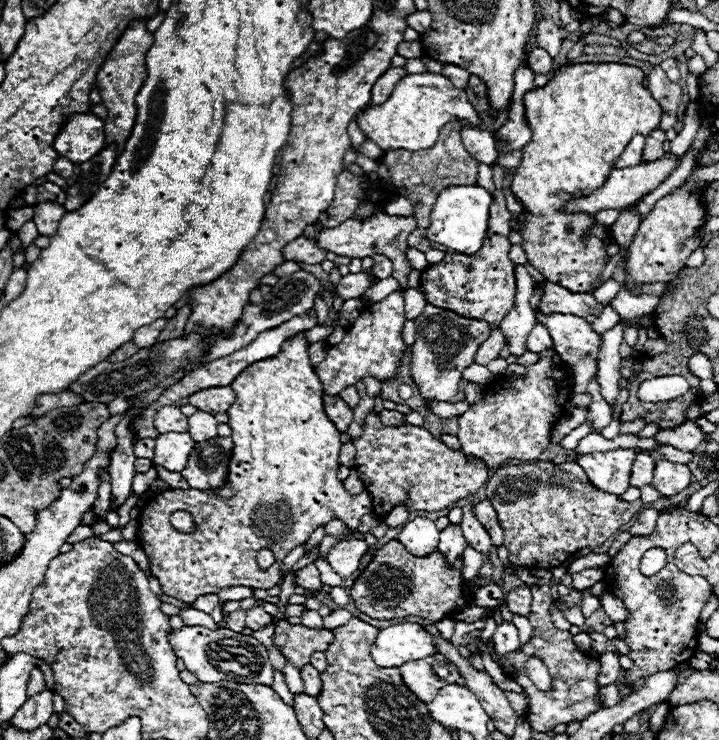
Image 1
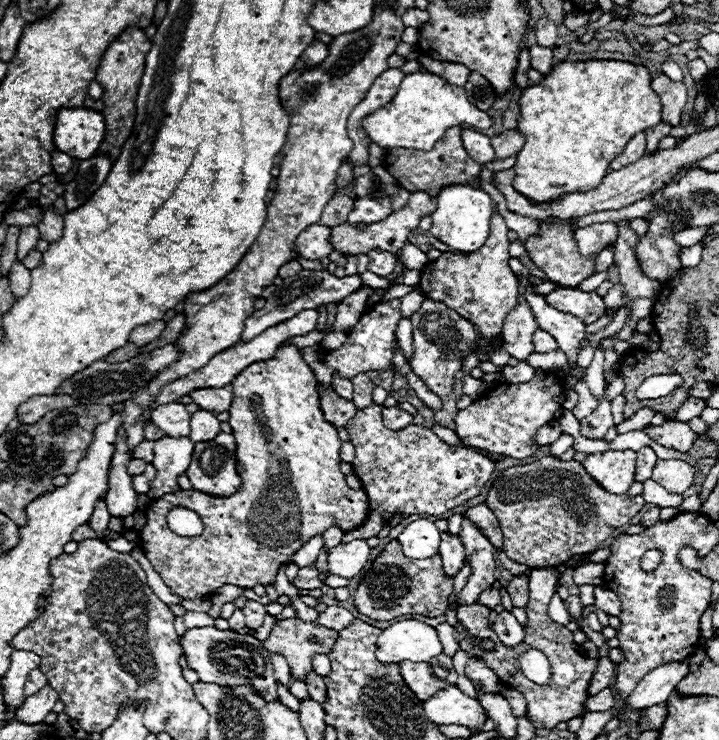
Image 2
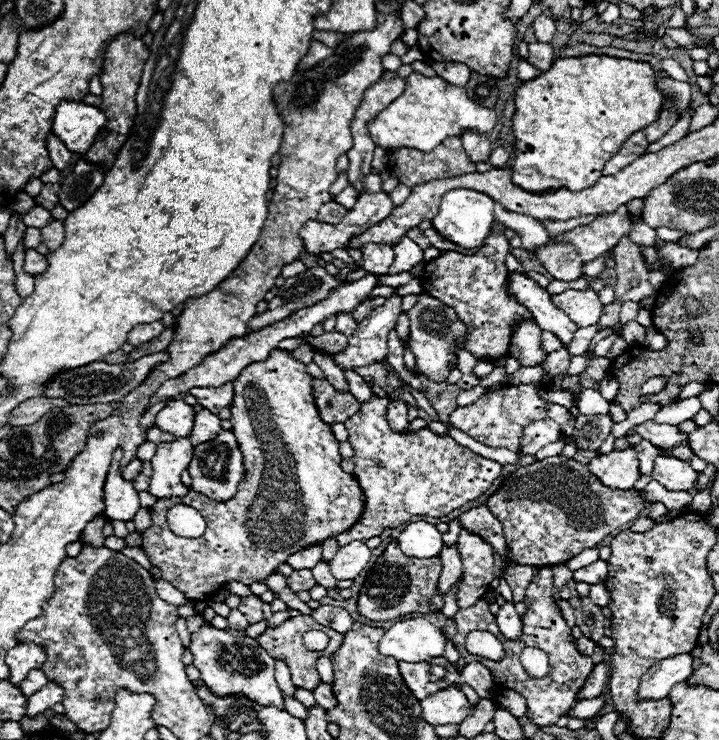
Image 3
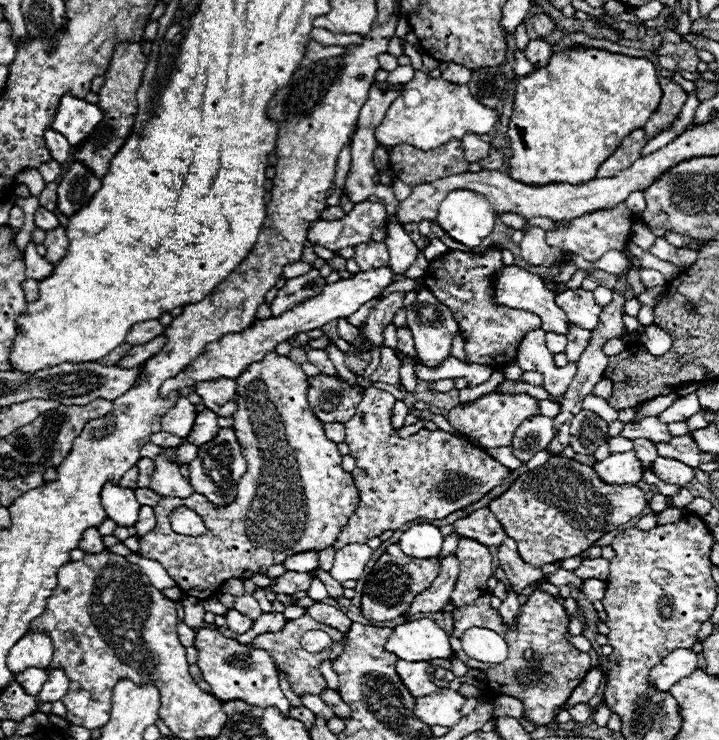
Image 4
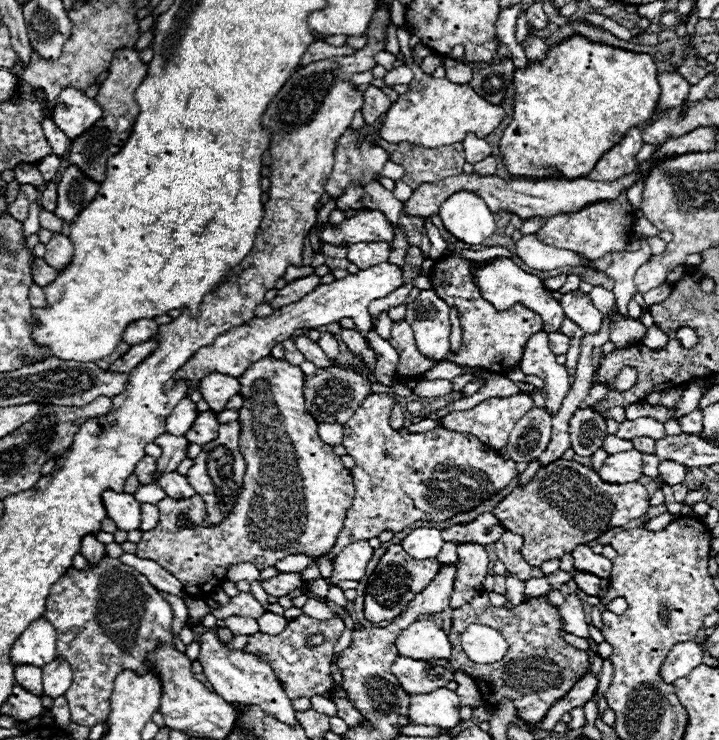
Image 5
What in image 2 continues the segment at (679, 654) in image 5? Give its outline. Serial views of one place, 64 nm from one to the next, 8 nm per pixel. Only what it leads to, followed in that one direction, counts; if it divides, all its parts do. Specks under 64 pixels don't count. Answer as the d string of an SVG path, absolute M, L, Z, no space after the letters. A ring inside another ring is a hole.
M678 660L678 662L668 662L656 666L652 672L648 672L636 690L632 692L628 706L624 710L640 710L648 704L660 704L666 702L676 684L688 674L690 664L688 660Z

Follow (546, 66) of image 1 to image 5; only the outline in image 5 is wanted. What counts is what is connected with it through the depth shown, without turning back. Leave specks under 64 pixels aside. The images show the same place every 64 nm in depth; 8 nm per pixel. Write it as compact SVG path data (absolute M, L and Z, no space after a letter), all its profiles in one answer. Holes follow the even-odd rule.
M532 34L526 36L526 40L522 42L522 48L524 48L524 54L528 60L532 62L538 62L546 56L546 50L548 50L548 44L542 40L542 38L536 38Z

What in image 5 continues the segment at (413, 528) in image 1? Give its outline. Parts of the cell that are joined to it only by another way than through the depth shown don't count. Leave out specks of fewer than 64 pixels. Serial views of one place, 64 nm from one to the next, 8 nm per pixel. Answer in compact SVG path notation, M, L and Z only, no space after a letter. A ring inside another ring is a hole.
M416 528L402 540L400 546L414 560L428 560L428 558L438 556L438 552L442 550L442 544L444 544L444 540L440 536L440 530L436 530L436 528Z

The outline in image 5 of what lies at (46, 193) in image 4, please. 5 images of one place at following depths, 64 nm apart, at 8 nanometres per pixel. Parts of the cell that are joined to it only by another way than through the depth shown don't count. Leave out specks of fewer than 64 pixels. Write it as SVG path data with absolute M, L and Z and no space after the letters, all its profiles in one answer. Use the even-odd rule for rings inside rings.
M50 182L50 184L46 184L46 188L42 190L42 196L40 196L40 206L44 208L44 210L54 210L56 208L56 198L58 198L58 194L56 194L56 182Z

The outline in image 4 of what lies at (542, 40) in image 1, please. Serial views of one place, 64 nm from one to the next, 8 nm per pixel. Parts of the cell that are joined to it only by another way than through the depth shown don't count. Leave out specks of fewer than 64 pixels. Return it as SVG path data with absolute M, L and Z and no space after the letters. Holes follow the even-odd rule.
M532 14L532 16L528 18L528 22L532 24L532 28L536 30L538 36L546 36L546 34L554 28L554 22L552 22L546 14Z

